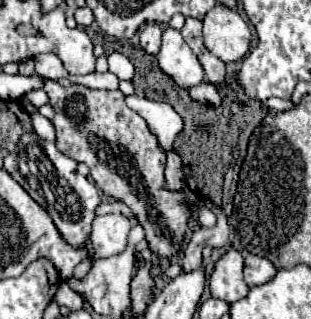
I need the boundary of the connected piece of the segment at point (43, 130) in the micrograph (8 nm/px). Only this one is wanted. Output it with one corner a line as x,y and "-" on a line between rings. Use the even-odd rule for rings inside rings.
36,109
34,113
30,113
30,119
32,119
32,127
34,127
34,131
36,131
38,137
42,137
42,139
46,139
46,141
54,141
54,139
56,139
52,121
48,121
46,117
42,117
38,109

